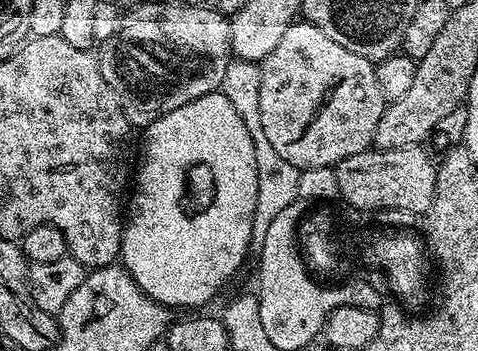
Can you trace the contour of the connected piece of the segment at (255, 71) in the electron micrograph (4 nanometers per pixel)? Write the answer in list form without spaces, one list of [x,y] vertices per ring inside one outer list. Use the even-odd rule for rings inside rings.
[[[232,59],[225,68],[224,77],[221,79],[220,91],[230,103],[236,108],[237,114],[244,120],[255,148],[257,165],[257,195],[256,211],[253,213],[252,235],[250,236],[250,247],[253,252],[259,253],[263,249],[264,238],[268,235],[269,224],[273,219],[284,211],[285,207],[291,206],[294,201],[299,200],[299,177],[301,170],[294,164],[288,163],[281,158],[264,134],[260,116],[260,69],[257,62],[240,61]]]

